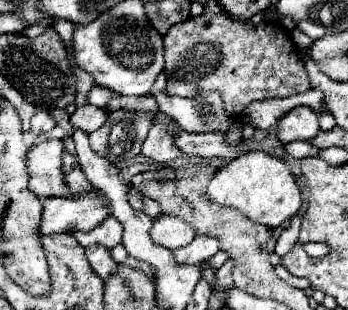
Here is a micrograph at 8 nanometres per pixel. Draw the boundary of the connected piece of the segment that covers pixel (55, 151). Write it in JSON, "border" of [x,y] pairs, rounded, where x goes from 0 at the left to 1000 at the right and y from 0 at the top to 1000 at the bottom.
{"border":[[[135,452],[95,471],[78,497],[83,613],[118,639],[204,632],[175,542],[181,465],[175,452]]]}

